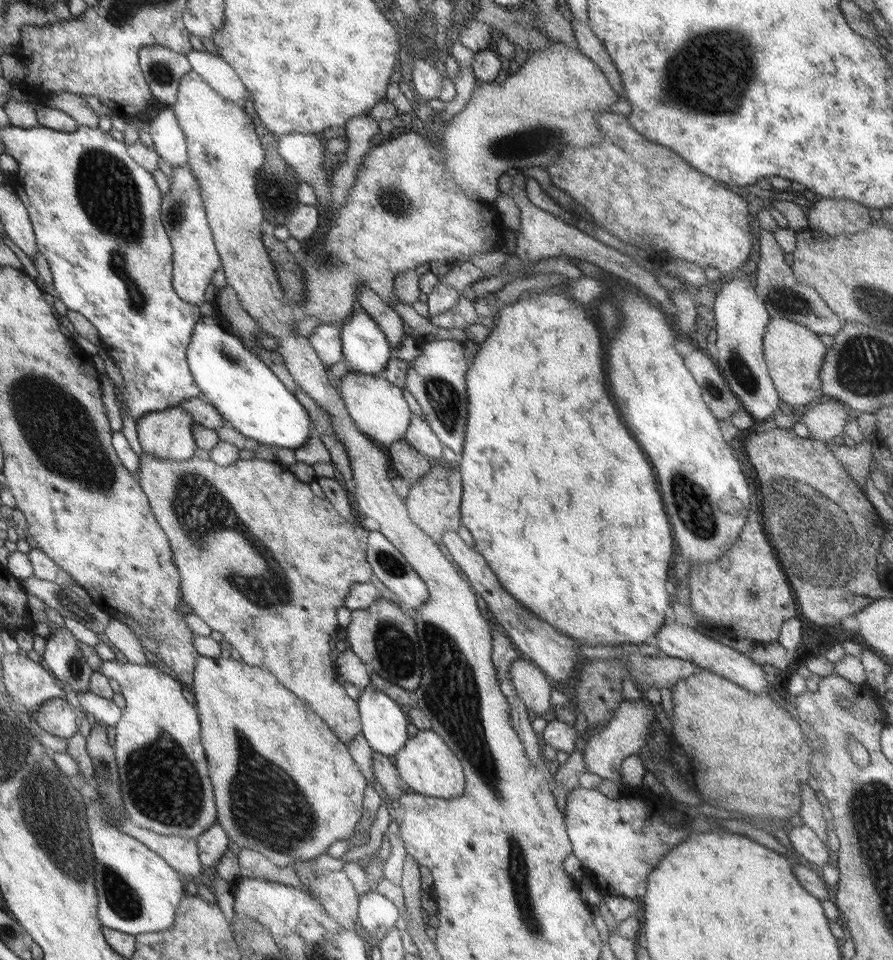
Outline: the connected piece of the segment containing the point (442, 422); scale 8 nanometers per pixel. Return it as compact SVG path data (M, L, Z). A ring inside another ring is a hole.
M449 339L423 342L417 357L409 364L405 378L405 389L420 406L421 415L431 432L441 444L449 447L454 454L461 454L464 443L464 429L467 417L467 394L465 373L469 363L463 357L463 343Z

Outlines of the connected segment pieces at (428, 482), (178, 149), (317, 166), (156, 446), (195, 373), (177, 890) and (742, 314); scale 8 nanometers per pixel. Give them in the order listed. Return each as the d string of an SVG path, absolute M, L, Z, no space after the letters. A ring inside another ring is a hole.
M432 463L431 468L410 486L403 502L413 524L437 543L445 531L456 532L456 528L460 525L461 492L460 478L457 476L455 479L452 468L445 469L437 463Z
M161 107L146 129L152 138L151 148L159 158L172 167L187 163L185 135L171 107Z
M290 132L278 136L277 155L295 170L295 174L299 176L299 182L306 182L313 188L316 201L323 208L329 208L332 196L330 193L329 173L323 167L323 151L325 150L323 140L311 133Z
M177 406L157 412L148 412L136 421L137 439L144 454L167 460L189 460L193 456L194 445L191 424L193 419Z
M200 316L195 321L186 346L185 359L201 398L213 405L221 419L229 422L241 436L257 444L273 446L275 449L293 450L306 442L312 428L304 408L261 360L251 354L237 337L223 328L216 316Z
M89 822L89 840L93 844L93 854L95 854L96 915L101 926L131 936L148 932L162 932L163 929L169 928L170 924L173 924L175 908L184 894L177 876L178 871L169 868L161 856L148 850L133 837L126 836L107 824Z
M739 273L724 279L715 292L713 320L715 320L715 355L712 356L716 368L723 377L733 396L741 402L753 420L765 420L777 408L779 398L768 376L762 356L762 340L766 324L770 318L763 301L755 288L755 278L751 274Z

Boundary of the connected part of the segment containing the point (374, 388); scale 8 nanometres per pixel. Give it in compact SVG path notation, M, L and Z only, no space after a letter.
M345 372L337 383L344 407L356 428L377 446L388 448L395 441L404 438L409 426L410 410L402 390L390 384L383 375Z

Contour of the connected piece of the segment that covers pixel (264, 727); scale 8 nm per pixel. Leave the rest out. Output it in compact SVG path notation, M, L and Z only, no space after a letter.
M221 655L217 658L207 658L206 656L196 658L190 687L194 694L193 705L200 722L200 743L208 764L208 777L213 789L216 821L220 823L221 828L224 828L223 832L227 834L229 840L239 848L255 850L255 852L263 854L271 864L287 869L295 862L315 860L317 856L326 854L327 848L333 842L344 840L353 835L356 823L361 816L361 799L367 783L353 762L353 756L349 756L346 745L337 740L337 737L326 728L325 723L315 716L315 713L302 700L281 686L277 679L263 668L255 668L245 664L244 661L237 662L230 657L223 658Z

